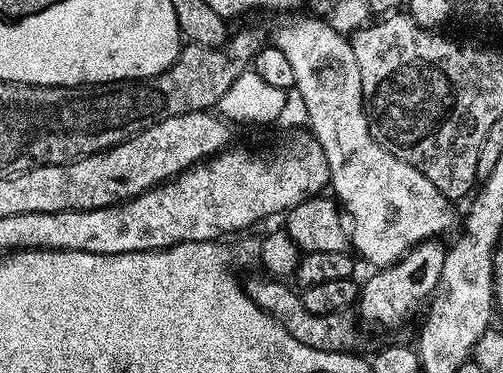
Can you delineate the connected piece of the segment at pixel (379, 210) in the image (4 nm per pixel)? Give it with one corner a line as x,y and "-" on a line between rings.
318,16
291,17
283,21
275,29
273,44
289,58
293,66
294,92
303,100
303,109
307,112
307,121
311,135
320,144
328,160
331,172
330,188
335,188
334,196
341,204
342,210
351,216
349,225
350,244
360,258
364,257
371,267
386,267
401,260
415,246
423,241
442,238
456,227
455,209
452,198
447,197
417,167
405,163
405,159
397,159
393,151
381,147
371,134
371,124
367,122
367,108
363,105
363,88
361,87
361,70
357,67
357,55
353,55
353,47
346,36
342,37
330,20

